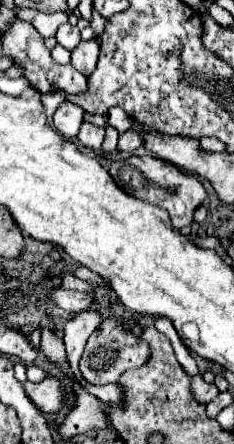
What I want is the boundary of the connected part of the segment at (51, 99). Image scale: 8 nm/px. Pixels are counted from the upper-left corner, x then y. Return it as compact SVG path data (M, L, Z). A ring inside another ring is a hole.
M63 92L45 94L45 96L41 96L41 100L43 100L45 110L47 110L47 116L49 116L49 120L51 120L51 112L55 112L55 110L57 110L57 106L59 106L61 102L65 102L65 94L63 94Z

